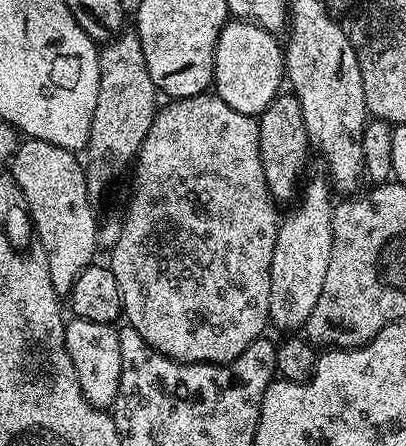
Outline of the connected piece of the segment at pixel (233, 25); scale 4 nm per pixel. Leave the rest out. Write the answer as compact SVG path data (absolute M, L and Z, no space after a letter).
M231 19L219 33L215 48L213 92L233 111L258 118L285 85L285 49L280 38L254 22Z

